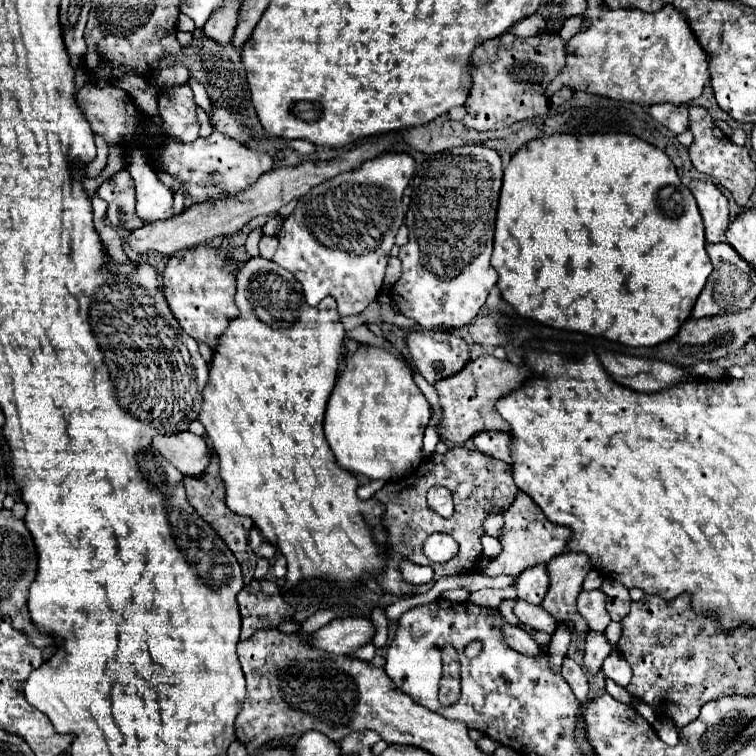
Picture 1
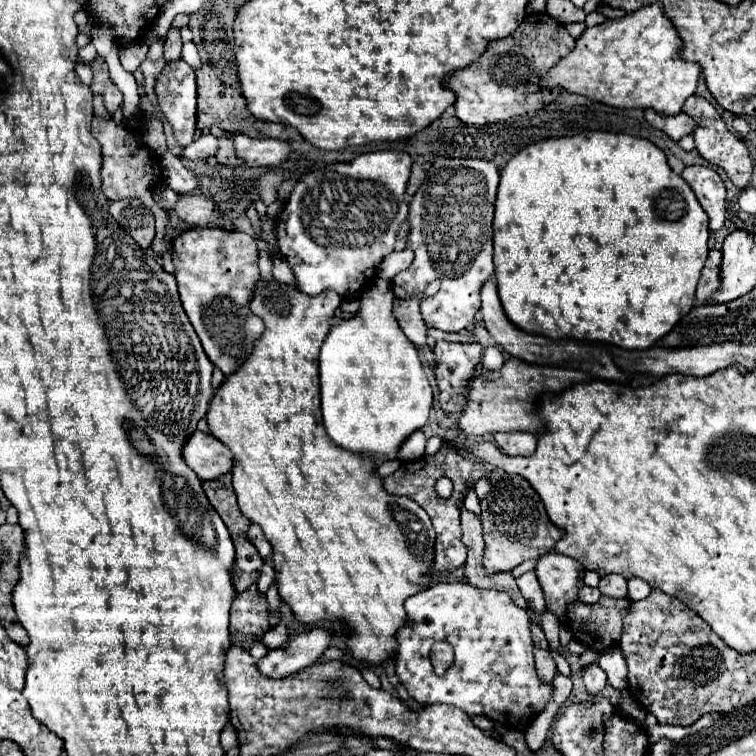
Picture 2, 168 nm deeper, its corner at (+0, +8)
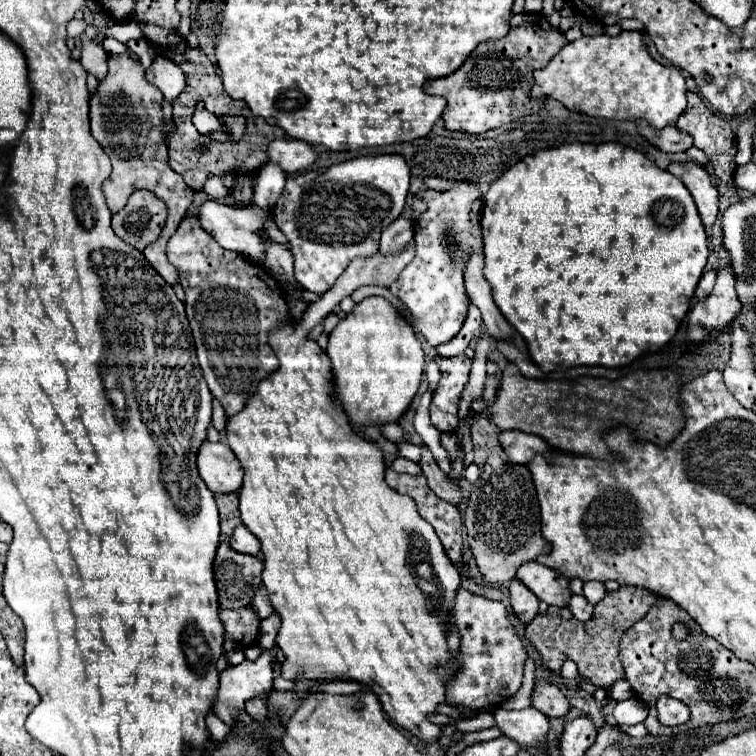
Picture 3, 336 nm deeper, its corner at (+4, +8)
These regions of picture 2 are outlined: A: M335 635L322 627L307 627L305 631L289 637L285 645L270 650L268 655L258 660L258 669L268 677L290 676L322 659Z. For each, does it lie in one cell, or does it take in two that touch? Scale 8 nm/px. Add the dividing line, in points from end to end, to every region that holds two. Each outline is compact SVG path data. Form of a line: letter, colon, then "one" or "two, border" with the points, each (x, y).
A: one

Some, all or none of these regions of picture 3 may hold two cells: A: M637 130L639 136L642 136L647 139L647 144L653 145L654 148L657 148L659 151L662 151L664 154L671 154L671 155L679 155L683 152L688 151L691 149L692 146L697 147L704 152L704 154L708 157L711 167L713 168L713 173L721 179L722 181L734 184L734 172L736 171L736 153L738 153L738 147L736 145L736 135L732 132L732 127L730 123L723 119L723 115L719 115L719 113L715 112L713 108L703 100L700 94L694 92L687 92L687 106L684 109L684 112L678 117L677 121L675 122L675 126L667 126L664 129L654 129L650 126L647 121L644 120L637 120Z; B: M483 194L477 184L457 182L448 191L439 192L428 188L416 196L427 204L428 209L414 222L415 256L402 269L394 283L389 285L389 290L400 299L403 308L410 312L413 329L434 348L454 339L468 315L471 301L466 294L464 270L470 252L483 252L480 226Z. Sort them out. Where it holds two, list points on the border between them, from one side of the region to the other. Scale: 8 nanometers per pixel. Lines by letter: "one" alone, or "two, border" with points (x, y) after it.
A: two, border (674, 127), (686, 133), (693, 145)
B: one

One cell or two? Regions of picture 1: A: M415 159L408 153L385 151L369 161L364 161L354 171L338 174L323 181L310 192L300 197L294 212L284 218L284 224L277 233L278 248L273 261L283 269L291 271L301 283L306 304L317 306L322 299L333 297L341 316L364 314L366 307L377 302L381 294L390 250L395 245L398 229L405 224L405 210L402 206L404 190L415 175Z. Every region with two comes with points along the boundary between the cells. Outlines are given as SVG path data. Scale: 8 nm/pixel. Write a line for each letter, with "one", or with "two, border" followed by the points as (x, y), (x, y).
A: one

